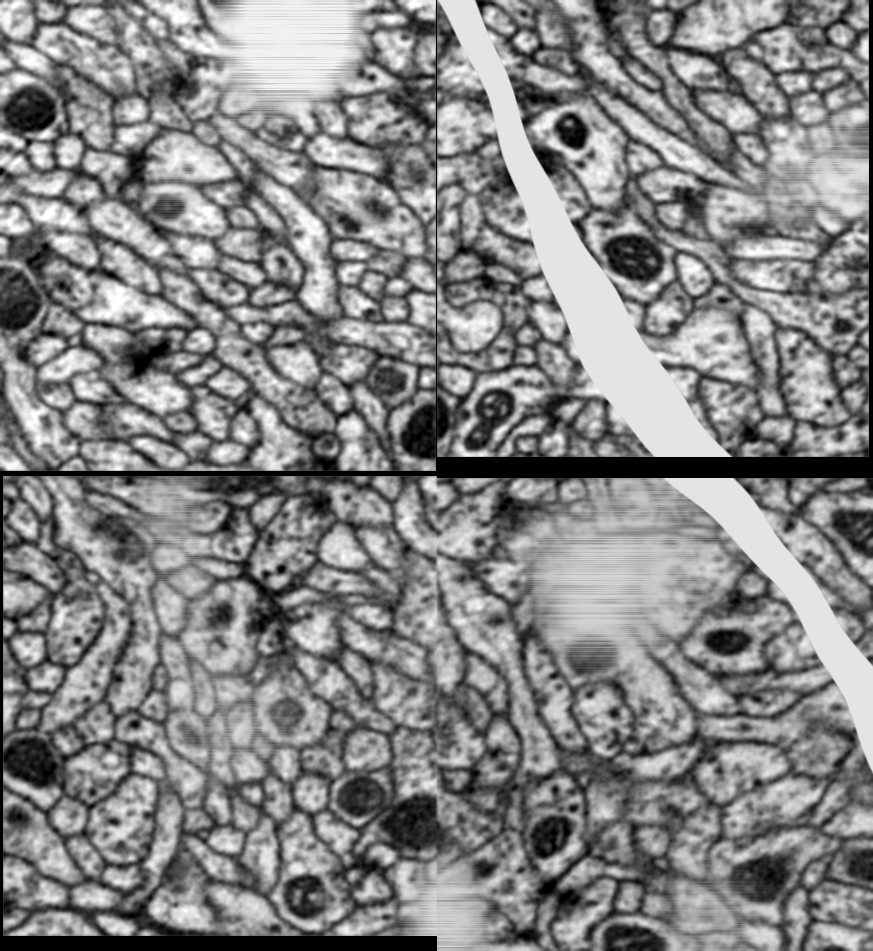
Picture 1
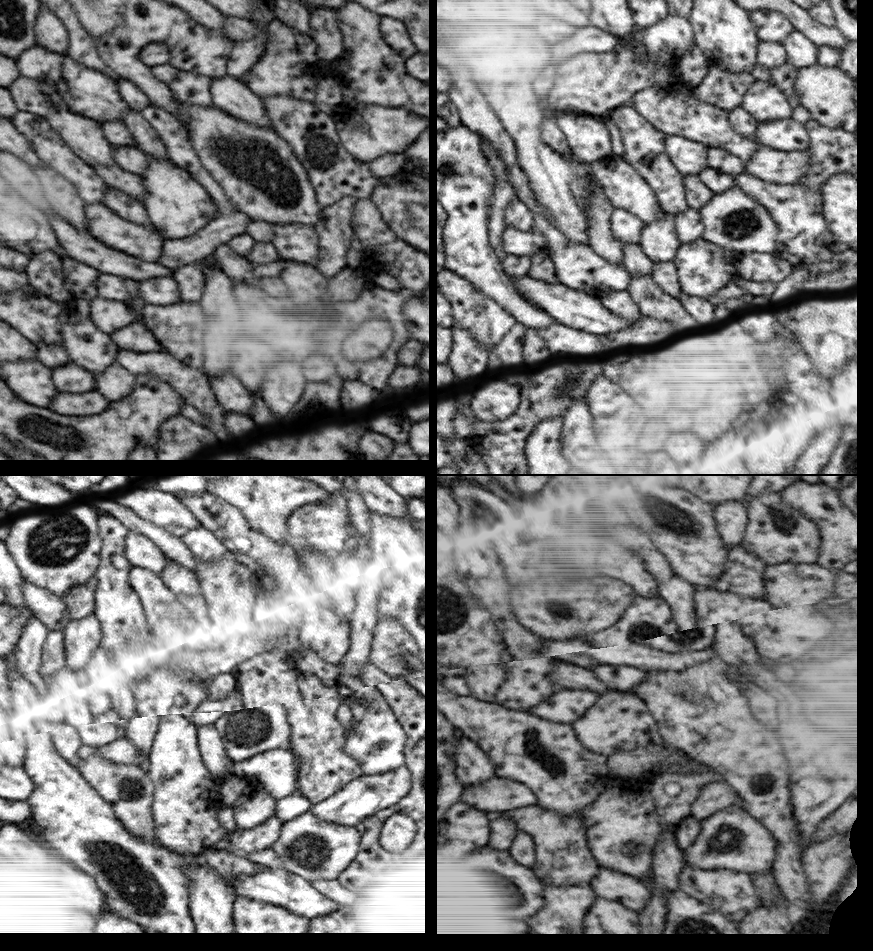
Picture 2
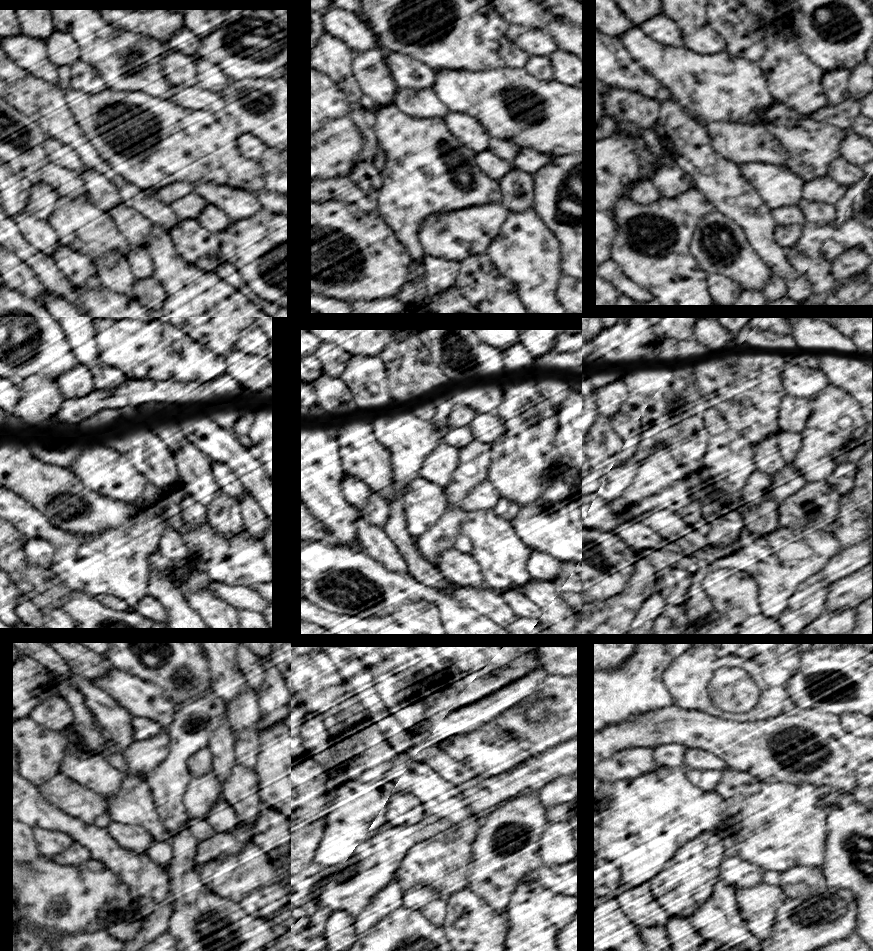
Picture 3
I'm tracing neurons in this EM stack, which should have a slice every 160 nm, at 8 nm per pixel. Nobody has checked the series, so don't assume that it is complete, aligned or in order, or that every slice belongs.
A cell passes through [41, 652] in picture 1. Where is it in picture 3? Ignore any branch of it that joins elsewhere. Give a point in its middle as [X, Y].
[17, 691]

